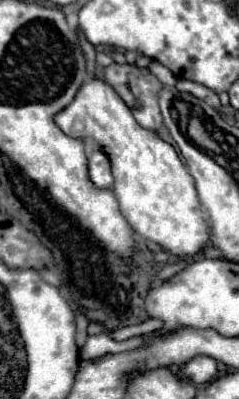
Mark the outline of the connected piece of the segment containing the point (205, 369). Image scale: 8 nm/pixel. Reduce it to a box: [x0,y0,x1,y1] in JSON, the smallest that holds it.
[181,357,217,383]

